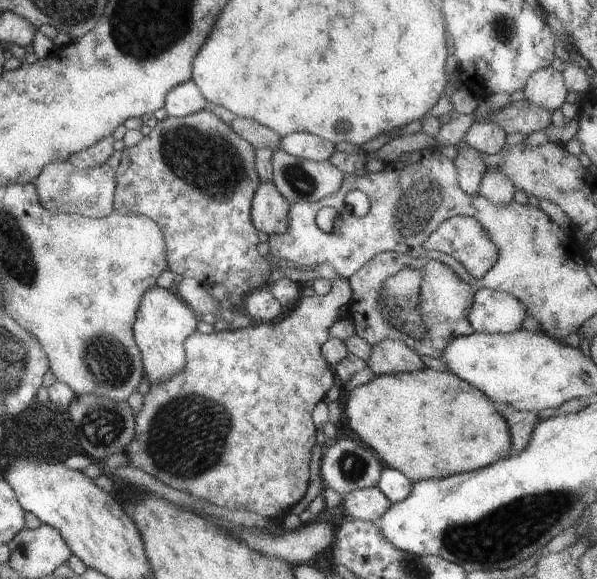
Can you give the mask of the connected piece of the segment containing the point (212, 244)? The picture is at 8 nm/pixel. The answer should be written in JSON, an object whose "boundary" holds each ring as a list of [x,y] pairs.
{"boundary":[[[211,106],[187,116],[167,116],[134,147],[120,152],[121,162],[114,169],[115,190],[112,209],[121,214],[140,214],[160,228],[164,238],[164,255],[171,272],[192,278],[205,287],[225,287],[227,304],[240,308],[240,303],[252,290],[266,287],[272,263],[257,252],[257,231],[251,224],[250,206],[260,179],[254,167],[254,148],[240,139],[227,124],[210,110]]]}

